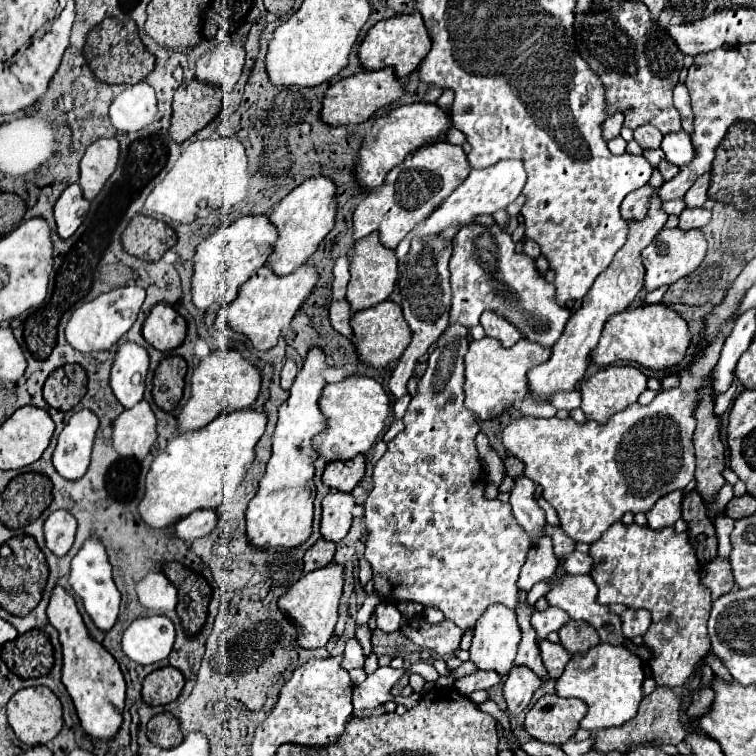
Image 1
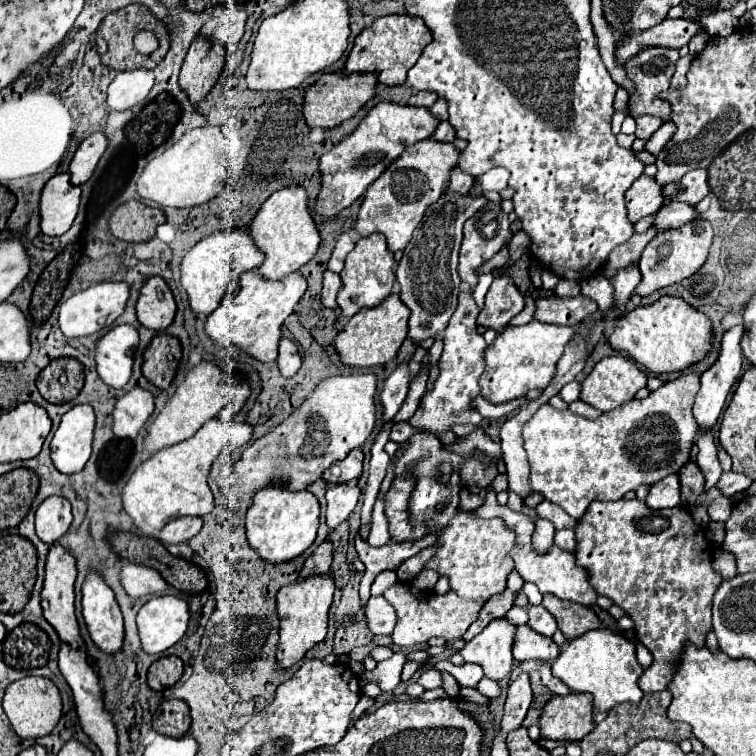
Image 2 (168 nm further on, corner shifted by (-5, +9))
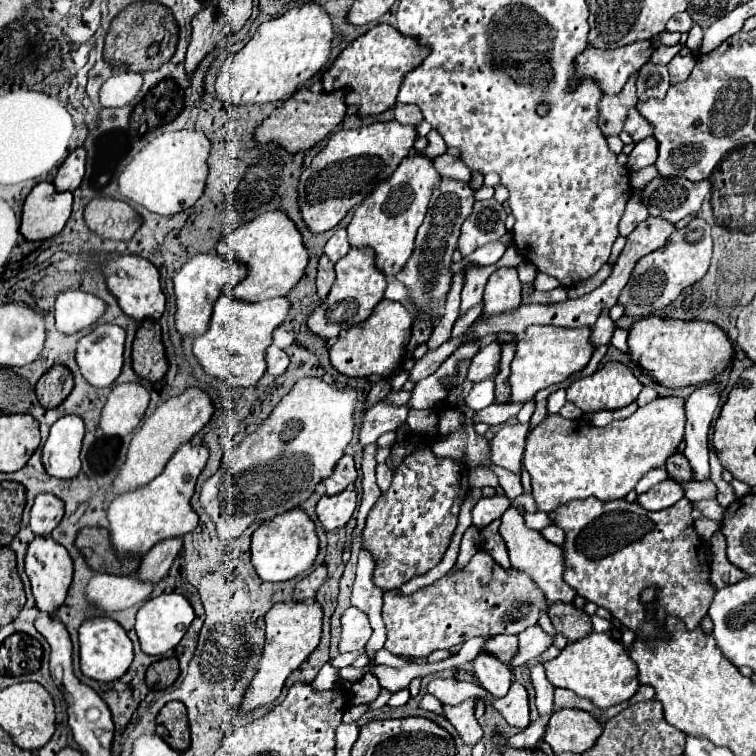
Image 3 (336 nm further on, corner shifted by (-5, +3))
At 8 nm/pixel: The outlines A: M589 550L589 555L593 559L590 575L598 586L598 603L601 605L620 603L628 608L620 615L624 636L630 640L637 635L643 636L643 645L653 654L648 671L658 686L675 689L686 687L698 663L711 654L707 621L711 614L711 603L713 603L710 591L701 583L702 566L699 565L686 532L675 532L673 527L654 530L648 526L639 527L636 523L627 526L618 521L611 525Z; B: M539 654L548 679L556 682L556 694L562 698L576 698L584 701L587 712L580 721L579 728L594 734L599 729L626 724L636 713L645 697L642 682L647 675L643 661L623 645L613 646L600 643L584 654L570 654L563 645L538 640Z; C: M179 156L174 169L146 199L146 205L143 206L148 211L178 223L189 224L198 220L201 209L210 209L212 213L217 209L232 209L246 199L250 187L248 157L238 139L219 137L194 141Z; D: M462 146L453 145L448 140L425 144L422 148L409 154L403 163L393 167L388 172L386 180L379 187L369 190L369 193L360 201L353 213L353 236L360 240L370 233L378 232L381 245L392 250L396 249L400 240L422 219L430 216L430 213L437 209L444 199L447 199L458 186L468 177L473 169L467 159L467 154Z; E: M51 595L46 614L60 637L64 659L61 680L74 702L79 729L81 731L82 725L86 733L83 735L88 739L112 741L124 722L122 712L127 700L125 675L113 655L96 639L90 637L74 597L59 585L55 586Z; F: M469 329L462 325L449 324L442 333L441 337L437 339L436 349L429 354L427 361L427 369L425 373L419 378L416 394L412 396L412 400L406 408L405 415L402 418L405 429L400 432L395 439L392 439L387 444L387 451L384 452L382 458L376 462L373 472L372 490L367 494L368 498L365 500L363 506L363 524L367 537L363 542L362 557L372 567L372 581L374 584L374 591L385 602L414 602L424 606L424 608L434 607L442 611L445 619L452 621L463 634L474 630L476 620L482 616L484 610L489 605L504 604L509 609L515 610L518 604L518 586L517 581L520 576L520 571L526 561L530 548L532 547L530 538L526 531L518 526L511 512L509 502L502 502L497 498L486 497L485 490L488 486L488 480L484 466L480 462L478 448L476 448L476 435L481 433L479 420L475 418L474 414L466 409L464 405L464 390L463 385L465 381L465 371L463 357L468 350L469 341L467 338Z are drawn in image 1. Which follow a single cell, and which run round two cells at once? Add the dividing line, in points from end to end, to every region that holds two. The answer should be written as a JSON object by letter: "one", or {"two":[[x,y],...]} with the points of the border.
{"A":{"two":[[628,608],[642,607],[650,613],[651,624],[643,636]]},"B":{"two":[[571,654],[561,675],[555,681]]},"C":"one","D":"one","E":"one","F":"one"}

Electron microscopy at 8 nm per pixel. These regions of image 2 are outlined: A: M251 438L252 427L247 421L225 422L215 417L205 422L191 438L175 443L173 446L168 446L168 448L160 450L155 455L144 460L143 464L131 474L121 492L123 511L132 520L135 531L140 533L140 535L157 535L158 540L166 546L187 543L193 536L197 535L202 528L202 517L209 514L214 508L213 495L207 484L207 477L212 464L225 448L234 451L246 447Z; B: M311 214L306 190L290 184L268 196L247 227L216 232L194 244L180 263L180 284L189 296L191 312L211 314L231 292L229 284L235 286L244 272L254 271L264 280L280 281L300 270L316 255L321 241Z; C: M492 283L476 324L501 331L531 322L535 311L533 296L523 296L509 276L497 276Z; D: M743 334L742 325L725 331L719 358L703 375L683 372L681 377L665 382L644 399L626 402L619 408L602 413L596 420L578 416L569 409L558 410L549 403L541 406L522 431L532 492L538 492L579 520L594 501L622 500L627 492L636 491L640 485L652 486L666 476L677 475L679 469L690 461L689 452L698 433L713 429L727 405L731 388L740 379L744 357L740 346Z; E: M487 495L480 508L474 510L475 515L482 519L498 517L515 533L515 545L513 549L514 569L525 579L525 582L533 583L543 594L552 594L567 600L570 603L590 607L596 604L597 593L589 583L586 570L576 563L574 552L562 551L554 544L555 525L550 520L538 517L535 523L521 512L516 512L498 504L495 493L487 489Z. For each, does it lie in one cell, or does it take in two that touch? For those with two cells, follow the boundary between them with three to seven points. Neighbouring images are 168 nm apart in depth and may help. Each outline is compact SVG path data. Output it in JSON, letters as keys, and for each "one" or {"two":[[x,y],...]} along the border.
{"A":{"two":[[201,517],[197,515],[183,515],[170,519],[155,534]]},"B":{"two":[[246,227],[254,245],[264,255],[264,259],[254,271]]},"C":{"two":[[524,296],[524,305],[507,326]]},"D":{"two":[[700,375],[699,387],[695,392],[691,408],[691,416],[700,432]]},"E":{"two":[[535,523],[531,537],[534,548],[538,552],[544,552],[553,542]]}}

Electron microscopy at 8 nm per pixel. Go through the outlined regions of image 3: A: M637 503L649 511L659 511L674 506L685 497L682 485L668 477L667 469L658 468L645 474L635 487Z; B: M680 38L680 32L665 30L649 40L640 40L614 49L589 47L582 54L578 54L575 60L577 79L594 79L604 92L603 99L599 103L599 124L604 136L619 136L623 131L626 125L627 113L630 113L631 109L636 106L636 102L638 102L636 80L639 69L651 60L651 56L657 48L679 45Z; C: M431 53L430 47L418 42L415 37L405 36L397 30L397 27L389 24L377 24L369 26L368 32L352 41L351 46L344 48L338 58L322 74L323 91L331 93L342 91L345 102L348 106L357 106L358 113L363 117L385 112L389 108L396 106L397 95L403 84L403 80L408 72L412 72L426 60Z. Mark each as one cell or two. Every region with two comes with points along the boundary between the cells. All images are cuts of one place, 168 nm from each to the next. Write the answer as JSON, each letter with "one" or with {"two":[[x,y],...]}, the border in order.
{"A":{"two":[[667,477],[652,485],[638,495]]},"B":{"two":[[637,73],[635,72],[625,82],[618,93],[604,95]]},"C":"one"}

